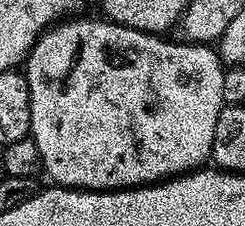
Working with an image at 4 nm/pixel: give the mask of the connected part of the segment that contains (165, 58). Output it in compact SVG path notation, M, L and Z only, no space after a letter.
M100 16L80 17L61 20L55 26L49 26L34 44L34 48L28 51L26 65L22 70L24 77L28 79L30 92L30 120L32 121L30 137L34 140L34 144L38 144L38 152L42 156L44 165L43 173L49 174L55 185L67 186L74 190L131 190L133 186L147 186L163 182L166 178L175 178L177 174L187 174L190 170L201 169L211 159L214 124L218 124L218 112L226 105L222 100L222 76L226 67L220 61L219 53L208 44L183 40L167 42L167 37L148 34L145 30L135 30Z

